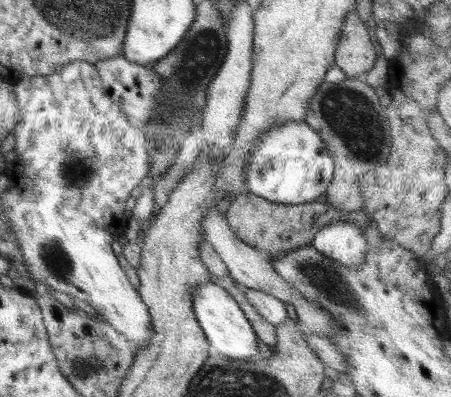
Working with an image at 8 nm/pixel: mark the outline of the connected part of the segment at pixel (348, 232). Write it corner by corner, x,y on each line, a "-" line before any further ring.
333,222
322,227
310,245
323,256
345,266
363,264
369,247
361,227
352,222

